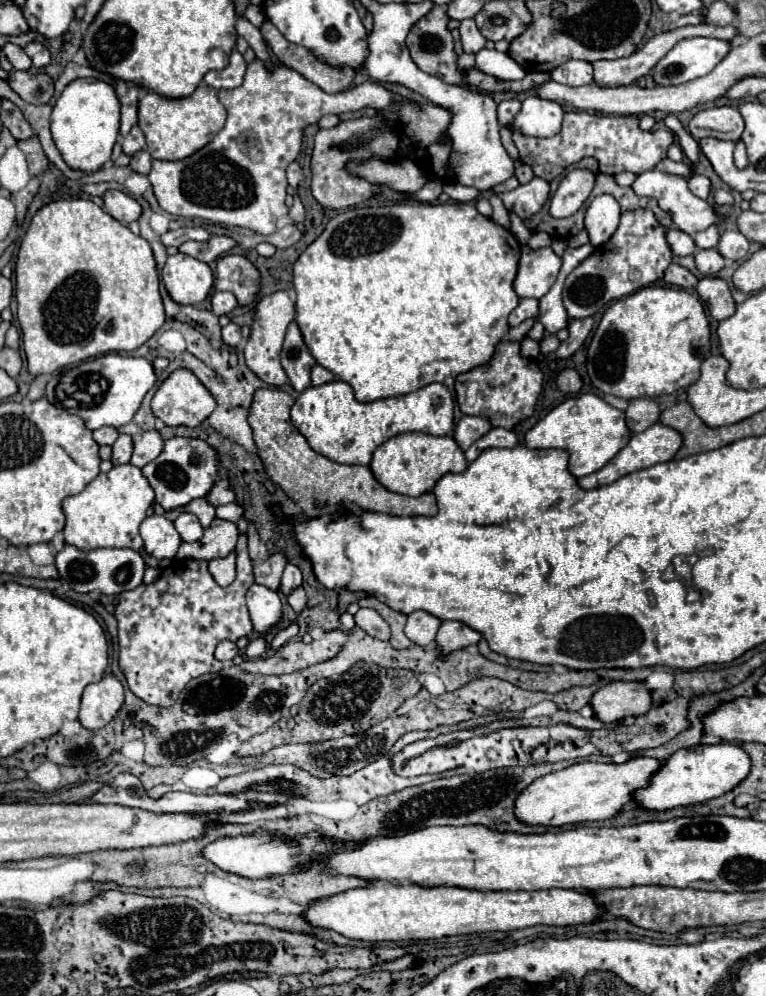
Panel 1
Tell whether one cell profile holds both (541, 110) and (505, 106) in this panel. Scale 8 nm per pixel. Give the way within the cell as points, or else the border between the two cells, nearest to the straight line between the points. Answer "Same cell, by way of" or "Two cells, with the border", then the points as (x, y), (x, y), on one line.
Two cells, with the border (509, 127), (511, 125), (511, 122), (514, 120), (514, 117), (520, 112), (522, 103)

